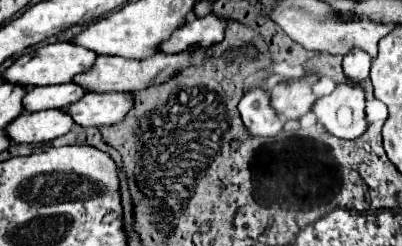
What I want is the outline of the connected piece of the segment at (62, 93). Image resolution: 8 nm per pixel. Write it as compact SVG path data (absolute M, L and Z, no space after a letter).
M76 83L66 85L48 85L48 87L30 87L24 95L24 111L46 111L46 109L64 109L66 105L80 99L86 91Z

